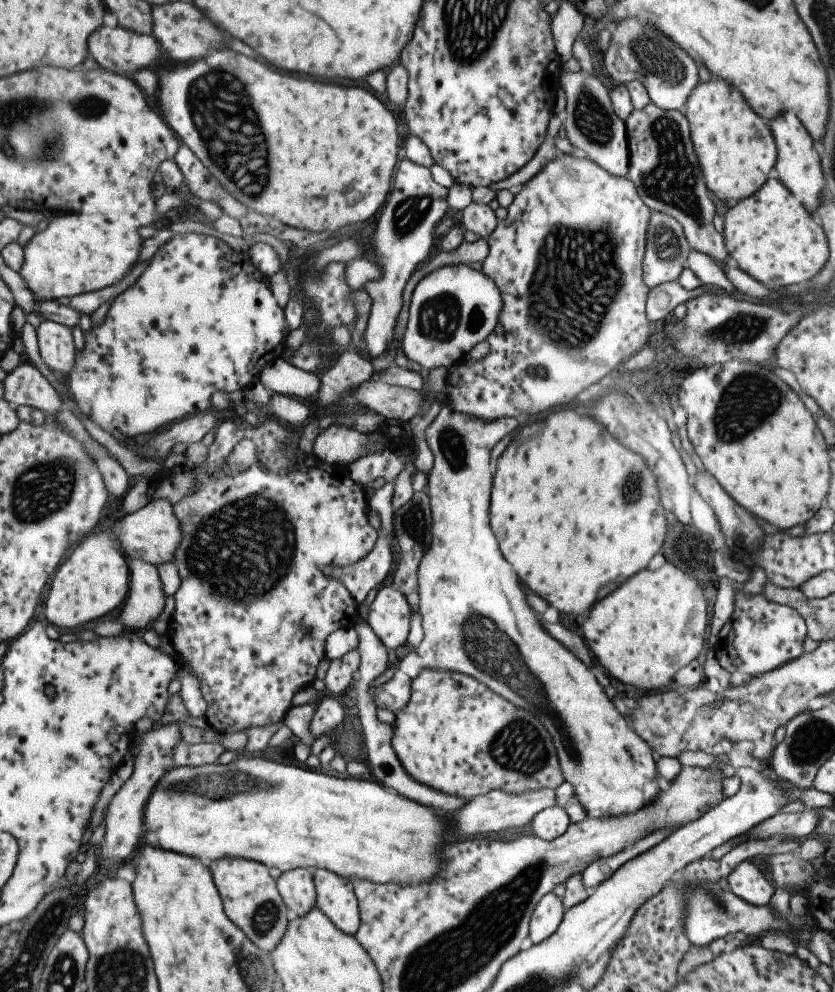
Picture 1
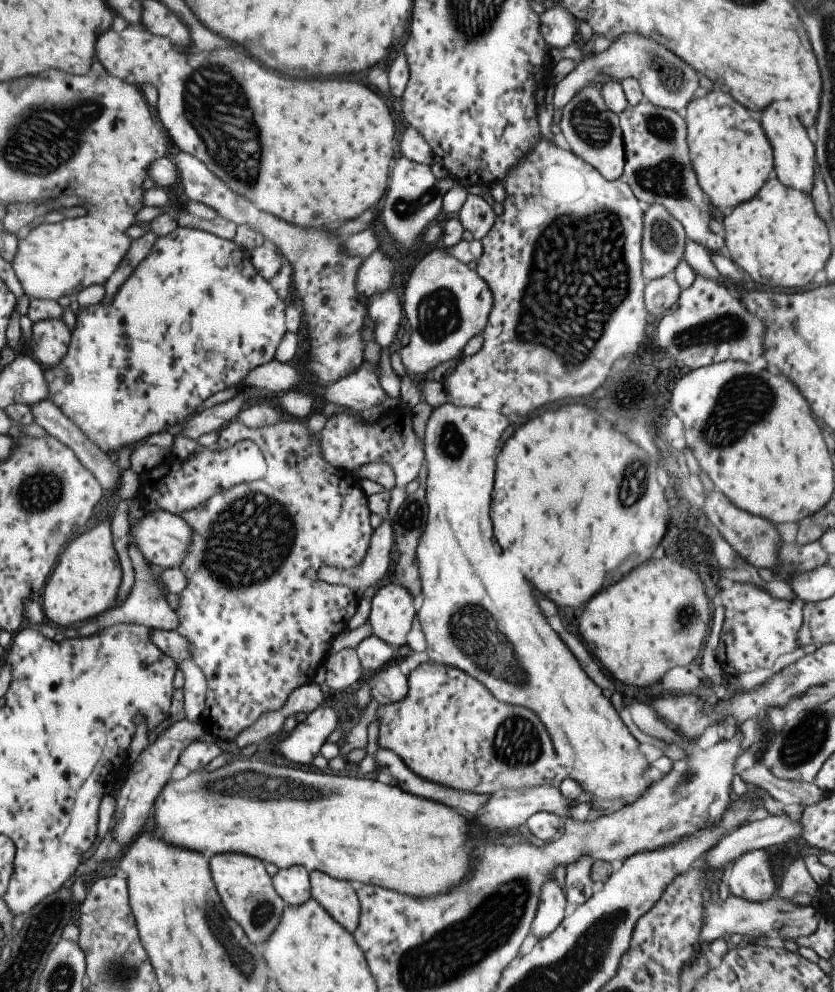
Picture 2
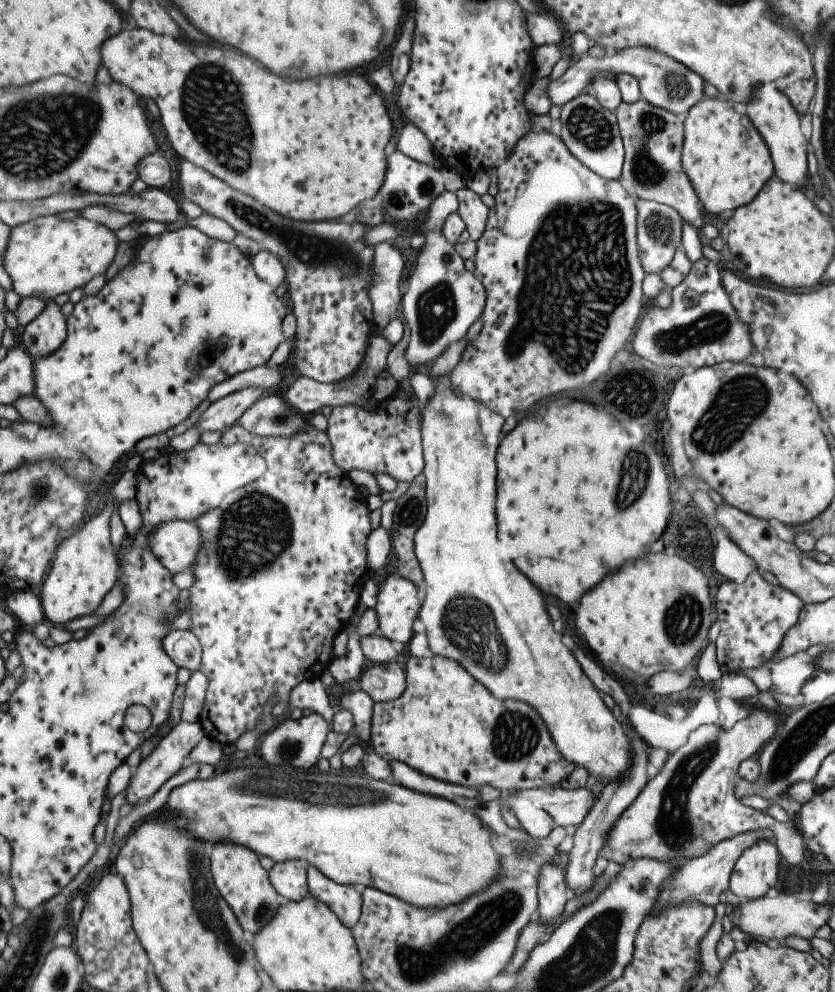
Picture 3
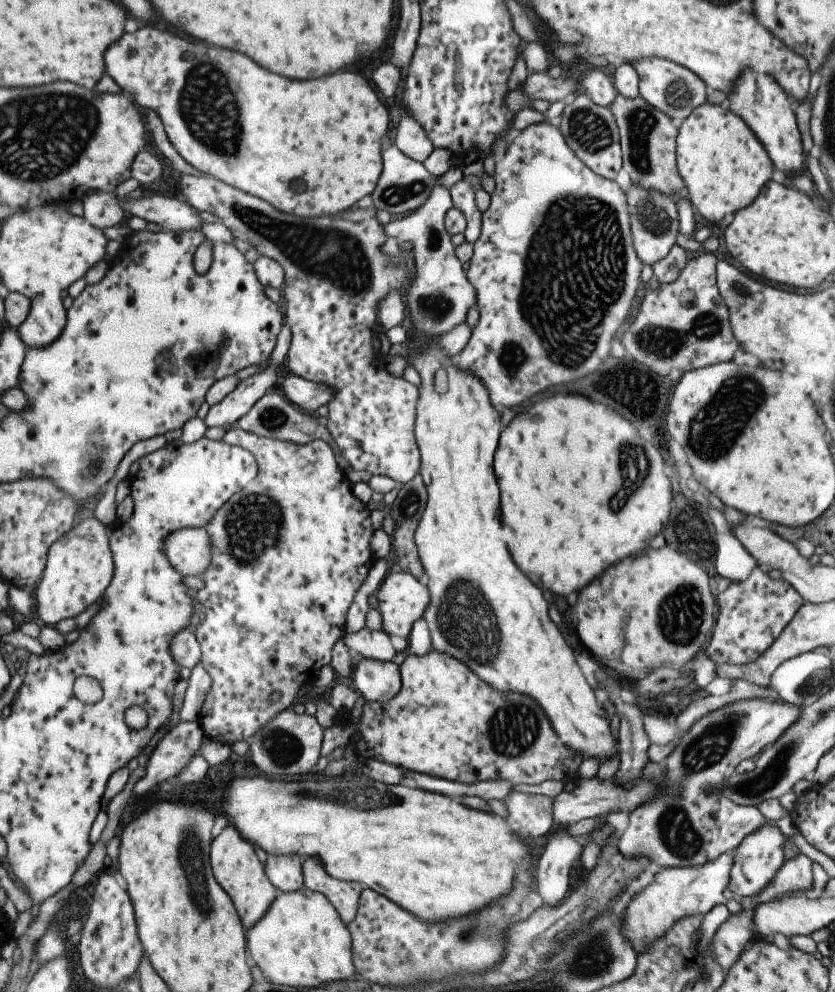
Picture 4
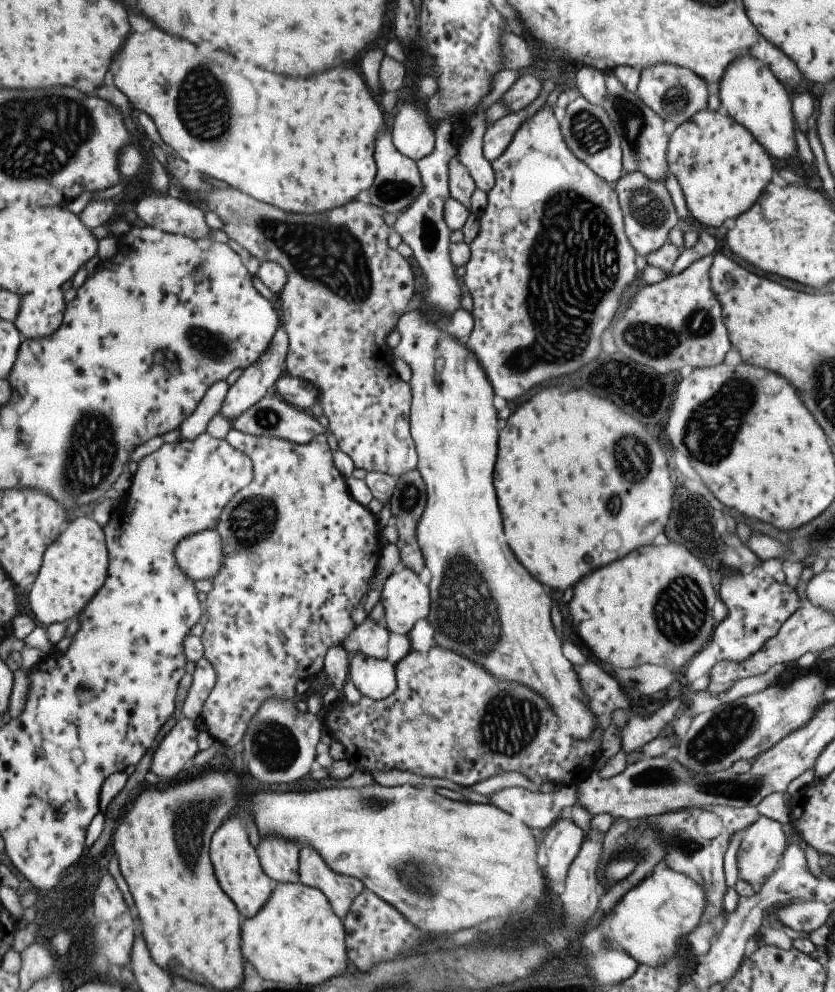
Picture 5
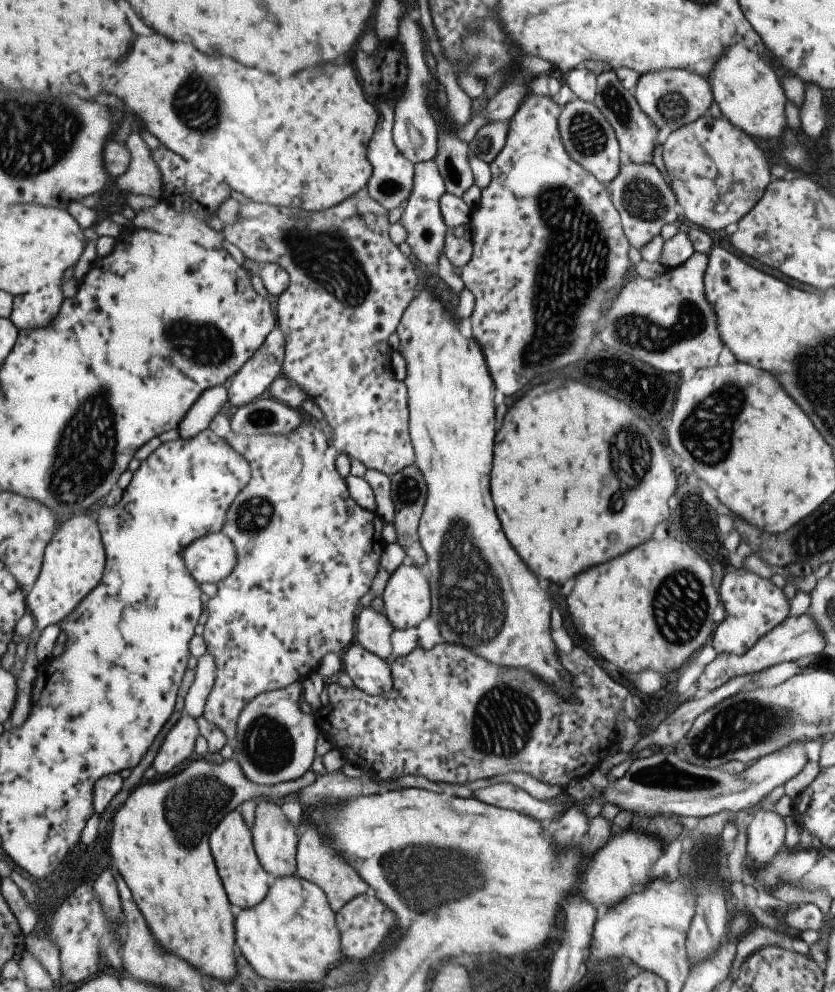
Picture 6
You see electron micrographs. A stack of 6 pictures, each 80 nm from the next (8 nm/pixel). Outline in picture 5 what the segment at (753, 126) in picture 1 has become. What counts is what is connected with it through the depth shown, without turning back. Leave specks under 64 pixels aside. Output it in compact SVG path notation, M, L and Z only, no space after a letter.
M703 108L695 112L689 120L677 125L669 135L667 144L667 166L683 194L685 206L703 229L715 232L725 220L735 220L749 210L751 204L759 198L763 188L770 182L773 174L773 158L755 141L741 124L737 124L725 112Z

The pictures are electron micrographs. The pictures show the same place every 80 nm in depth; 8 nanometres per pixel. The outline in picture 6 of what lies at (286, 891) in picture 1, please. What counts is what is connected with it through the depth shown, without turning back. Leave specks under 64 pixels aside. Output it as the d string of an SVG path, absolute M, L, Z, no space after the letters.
M259 801L254 810L253 826L250 828L253 848L259 864L266 873L279 878L293 875L295 872L295 853L297 828L283 815L279 803L274 801Z

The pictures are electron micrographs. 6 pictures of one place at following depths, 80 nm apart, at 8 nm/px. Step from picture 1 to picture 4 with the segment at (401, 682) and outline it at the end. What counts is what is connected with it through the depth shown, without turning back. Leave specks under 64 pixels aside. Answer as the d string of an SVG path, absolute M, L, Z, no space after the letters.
M361 658L351 667L349 682L365 701L386 701L392 699L400 687L398 665L389 661Z

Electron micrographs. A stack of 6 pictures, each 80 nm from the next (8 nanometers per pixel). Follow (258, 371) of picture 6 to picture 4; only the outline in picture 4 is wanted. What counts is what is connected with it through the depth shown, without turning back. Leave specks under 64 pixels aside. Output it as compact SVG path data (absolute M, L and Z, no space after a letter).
M283 323L277 333L274 347L268 356L266 367L247 378L237 381L237 384L217 404L210 406L204 417L205 426L222 426L224 429L235 426L236 420L241 418L241 416L243 416L259 398L274 387L275 378L277 378L277 368L283 362L283 364L285 364L289 343L289 327Z

